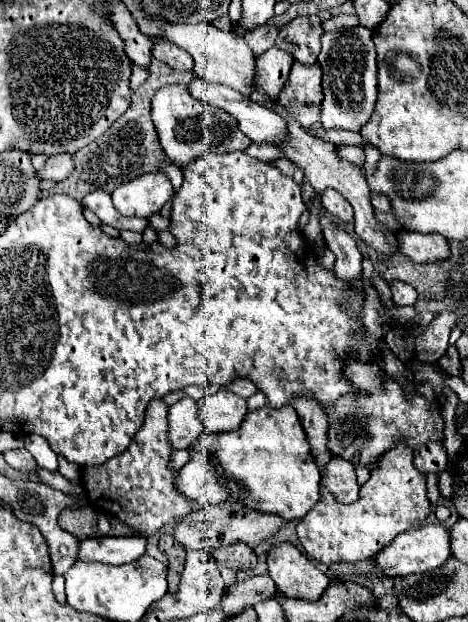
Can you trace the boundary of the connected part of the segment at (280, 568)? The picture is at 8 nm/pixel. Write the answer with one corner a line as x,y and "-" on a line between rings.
288,542
272,546
266,554
266,564
268,576
276,582
278,590
292,598
316,600
330,584
328,576

